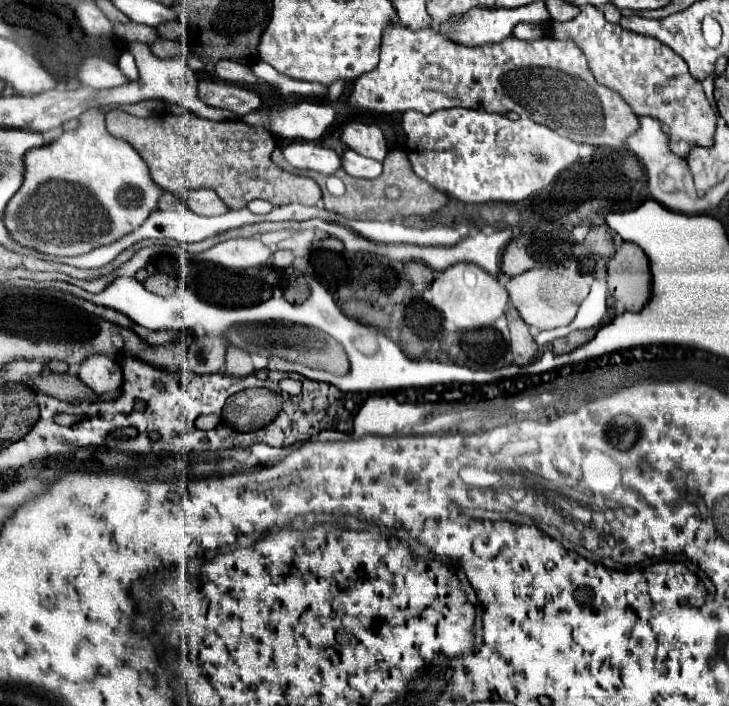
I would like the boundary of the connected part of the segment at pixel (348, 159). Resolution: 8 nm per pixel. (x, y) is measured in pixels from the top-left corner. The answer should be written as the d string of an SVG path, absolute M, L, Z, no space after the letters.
M351 149L345 151L343 155L343 169L353 175L353 177L361 177L361 179L377 179L383 173L383 163L371 157L363 157Z

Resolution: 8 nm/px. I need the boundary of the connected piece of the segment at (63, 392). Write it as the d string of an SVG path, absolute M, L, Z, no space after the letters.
M41 373L35 377L35 385L51 395L57 397L61 401L99 401L101 397L89 389L77 375L69 375L69 373Z

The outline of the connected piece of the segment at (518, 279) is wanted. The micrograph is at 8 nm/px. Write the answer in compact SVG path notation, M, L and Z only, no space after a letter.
M543 267L543 269L529 269L521 275L513 275L505 285L505 289L509 293L511 305L519 311L521 319L527 325L537 329L553 329L569 325L573 321L581 301L589 293L589 283L579 271L571 271L565 267L561 267L561 271Z

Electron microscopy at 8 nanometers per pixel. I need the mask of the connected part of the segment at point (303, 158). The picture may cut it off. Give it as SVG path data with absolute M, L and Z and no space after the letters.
M311 141L291 143L283 147L283 155L297 169L313 169L331 175L341 167L341 159L333 149L325 149Z

